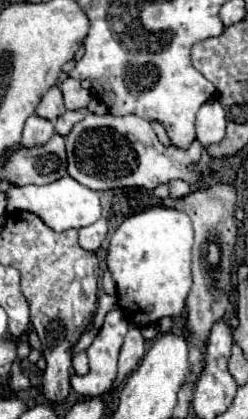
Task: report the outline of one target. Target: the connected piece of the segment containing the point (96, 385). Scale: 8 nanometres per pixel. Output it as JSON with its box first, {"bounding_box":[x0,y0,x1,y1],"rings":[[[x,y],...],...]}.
{"bounding_box":[72,309,128,397],"rings":[[[114,309],[106,315],[104,325],[88,347],[90,357],[90,373],[72,377],[72,389],[80,395],[102,397],[110,391],[112,381],[116,379],[116,363],[118,353],[124,343],[124,335],[128,331],[128,323],[120,309]]]}

